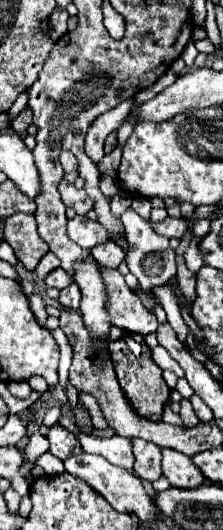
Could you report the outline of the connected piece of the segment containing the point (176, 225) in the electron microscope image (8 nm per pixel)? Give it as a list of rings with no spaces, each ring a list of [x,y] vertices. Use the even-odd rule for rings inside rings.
[[[167,217],[167,219],[161,221],[161,223],[149,221],[149,225],[151,225],[151,229],[153,229],[155,233],[165,235],[165,237],[177,237],[177,239],[179,239],[179,237],[185,233],[185,229],[187,229],[185,219],[175,219],[175,217]]]

